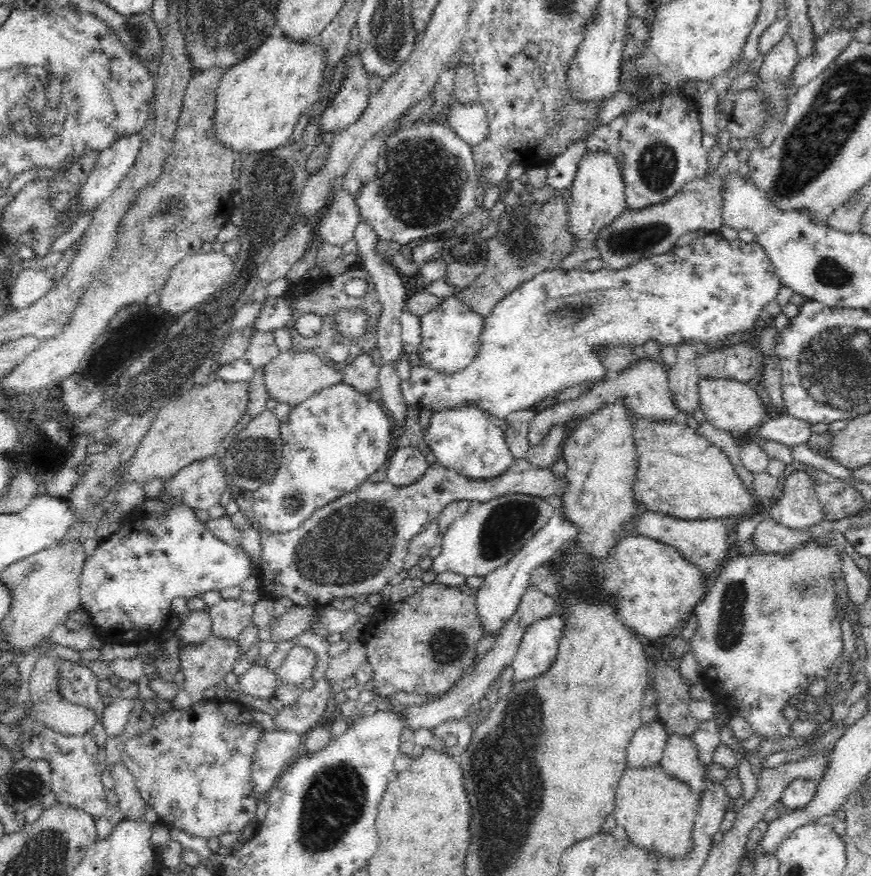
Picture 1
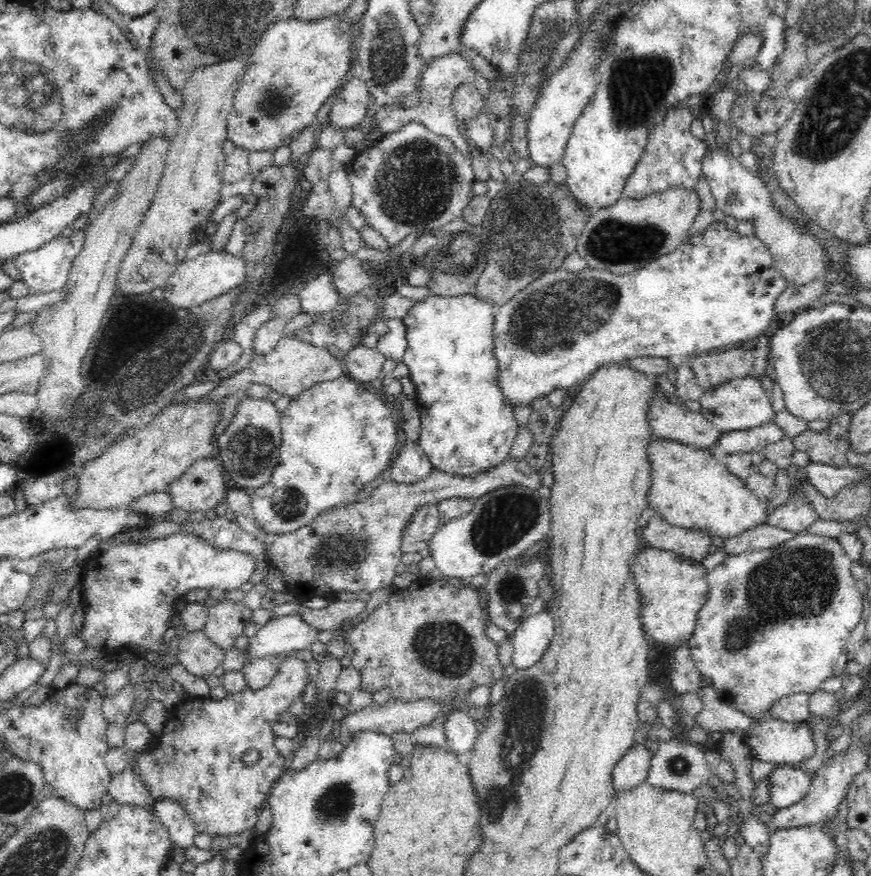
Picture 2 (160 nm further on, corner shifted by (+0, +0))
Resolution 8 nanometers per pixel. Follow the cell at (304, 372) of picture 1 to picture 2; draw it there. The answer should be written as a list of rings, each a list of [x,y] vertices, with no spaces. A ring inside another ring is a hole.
[[[294,334],[283,335],[272,352],[268,352],[267,355],[255,354],[246,368],[220,381],[215,389],[203,396],[203,400],[221,401],[224,396],[243,399],[250,385],[254,383],[268,385],[272,390],[294,398],[316,383],[334,380],[344,373],[344,365],[328,349],[304,342]]]

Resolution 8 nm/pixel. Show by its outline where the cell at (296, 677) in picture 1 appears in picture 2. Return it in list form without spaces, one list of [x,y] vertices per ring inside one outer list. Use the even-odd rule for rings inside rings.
[[[290,657],[281,663],[274,679],[265,688],[228,693],[222,700],[189,696],[169,711],[163,734],[152,742],[152,750],[128,750],[128,764],[155,800],[174,800],[186,810],[194,821],[195,832],[220,835],[226,839],[229,835],[254,829],[264,802],[267,802],[271,789],[284,772],[285,756],[280,755],[274,746],[277,738],[273,732],[274,725],[308,688],[308,681],[308,663]],[[250,748],[258,750],[260,758],[251,766],[243,765],[240,760],[242,754]]]

